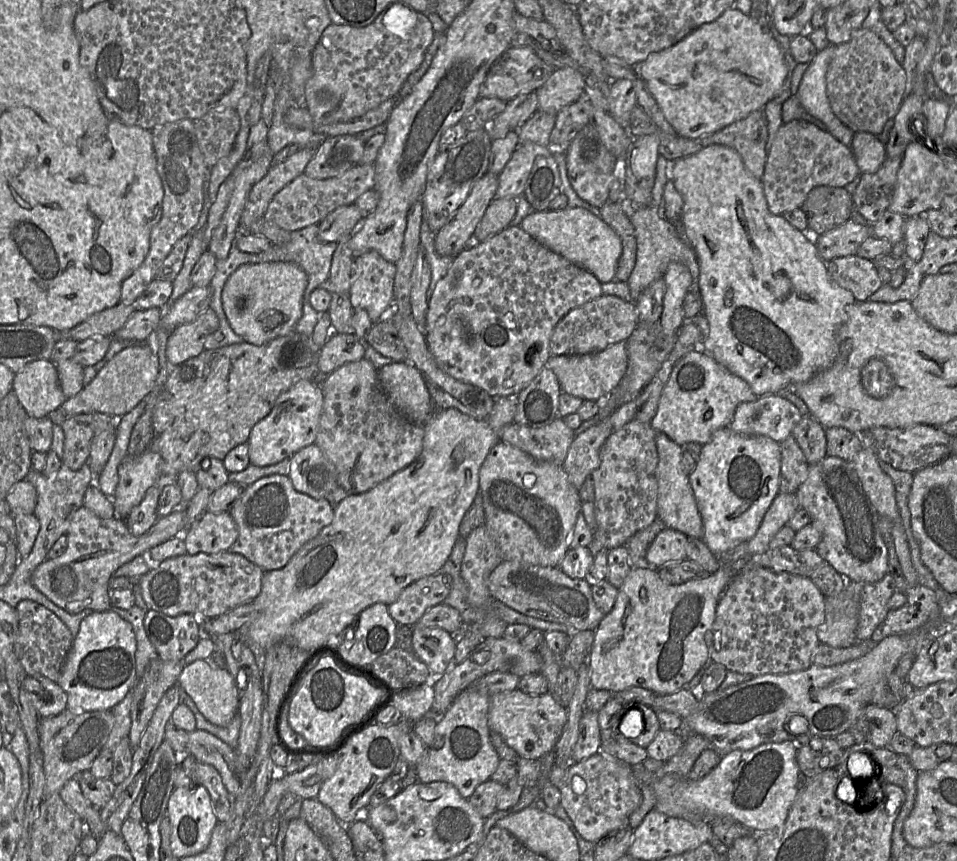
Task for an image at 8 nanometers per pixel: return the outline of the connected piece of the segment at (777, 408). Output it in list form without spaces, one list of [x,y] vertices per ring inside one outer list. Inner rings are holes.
[[[769,394],[740,404],[728,427],[736,433],[765,436],[781,443],[801,418],[798,408],[787,399]]]

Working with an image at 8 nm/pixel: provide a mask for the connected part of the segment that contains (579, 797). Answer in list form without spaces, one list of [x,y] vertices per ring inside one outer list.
[[[600,750],[585,760],[572,763],[561,781],[560,805],[582,838],[594,844],[611,831],[626,826],[641,800],[641,786],[631,767]]]

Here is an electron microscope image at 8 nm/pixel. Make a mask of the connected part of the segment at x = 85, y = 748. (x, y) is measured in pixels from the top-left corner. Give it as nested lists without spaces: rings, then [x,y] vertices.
[[[66,709],[56,716],[39,718],[38,733],[46,779],[44,798],[59,794],[69,779],[90,769],[107,742],[113,726],[114,716],[111,710],[74,714]]]

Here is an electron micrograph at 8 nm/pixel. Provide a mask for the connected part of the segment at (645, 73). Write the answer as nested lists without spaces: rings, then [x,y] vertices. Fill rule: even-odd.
[[[731,7],[714,21],[704,23],[675,45],[653,52],[634,66],[677,135],[698,138],[723,129],[764,105],[781,90],[788,73],[777,41],[750,15]]]

